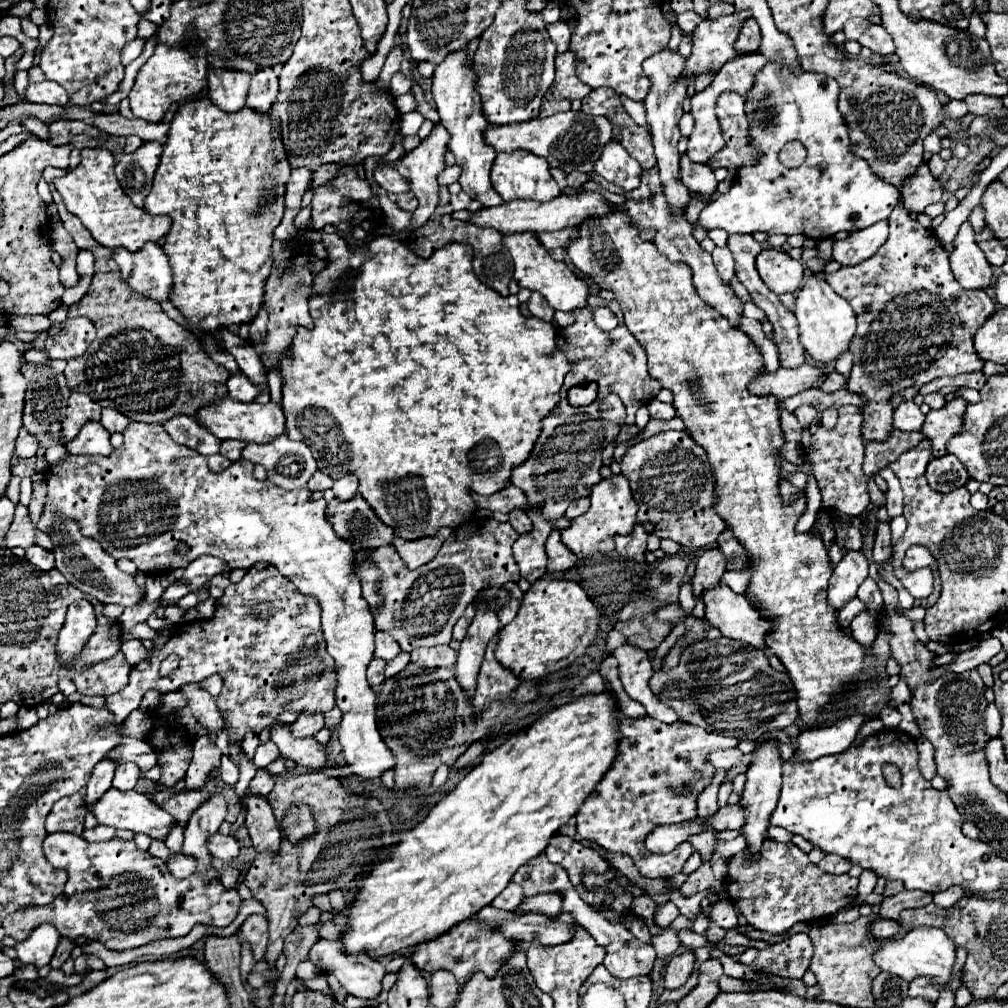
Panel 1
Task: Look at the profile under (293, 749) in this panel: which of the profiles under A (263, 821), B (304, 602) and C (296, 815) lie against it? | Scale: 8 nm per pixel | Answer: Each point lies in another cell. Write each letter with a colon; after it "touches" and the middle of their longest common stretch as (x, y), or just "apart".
A: apart
B: touches (279, 724)
C: apart

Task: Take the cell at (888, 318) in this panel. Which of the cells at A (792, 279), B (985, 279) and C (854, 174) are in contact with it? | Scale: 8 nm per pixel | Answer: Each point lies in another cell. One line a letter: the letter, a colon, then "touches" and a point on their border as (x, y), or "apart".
A: apart
B: touches (957, 280)
C: touches (893, 209)

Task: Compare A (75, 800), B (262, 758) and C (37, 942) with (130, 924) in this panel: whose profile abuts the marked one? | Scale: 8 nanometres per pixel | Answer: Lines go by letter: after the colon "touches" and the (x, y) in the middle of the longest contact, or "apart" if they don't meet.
A: touches (64, 832)
B: apart
C: touches (40, 925)

